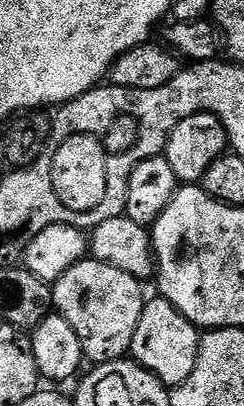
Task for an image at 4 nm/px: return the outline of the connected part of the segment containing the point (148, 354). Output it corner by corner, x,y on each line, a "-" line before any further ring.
151,303
140,310
135,332
131,337
129,355
130,358
135,358
137,366
144,367
153,378
160,379
167,389
174,389
186,381
201,342
201,335
196,328
180,319
170,306
160,306

